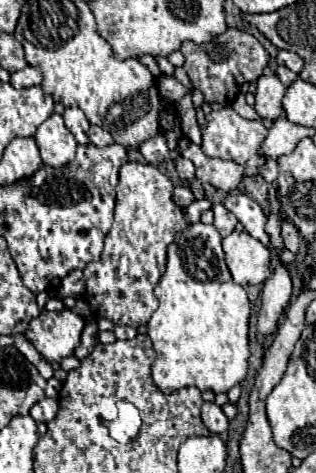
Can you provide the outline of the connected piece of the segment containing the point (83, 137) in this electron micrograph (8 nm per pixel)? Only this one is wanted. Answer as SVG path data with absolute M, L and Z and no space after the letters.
M67 107L63 117L65 117L65 127L75 135L77 143L89 143L89 139L87 139L89 121L83 115L83 111L79 107Z

